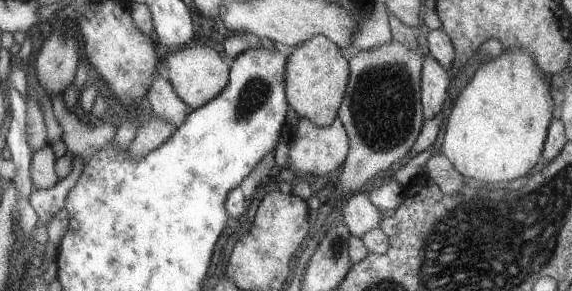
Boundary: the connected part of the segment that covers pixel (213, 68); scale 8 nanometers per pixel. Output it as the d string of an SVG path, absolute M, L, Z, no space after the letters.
M190 44L178 51L169 52L163 66L168 74L167 80L174 93L187 105L189 110L202 107L210 99L214 99L228 83L229 65L211 47Z

